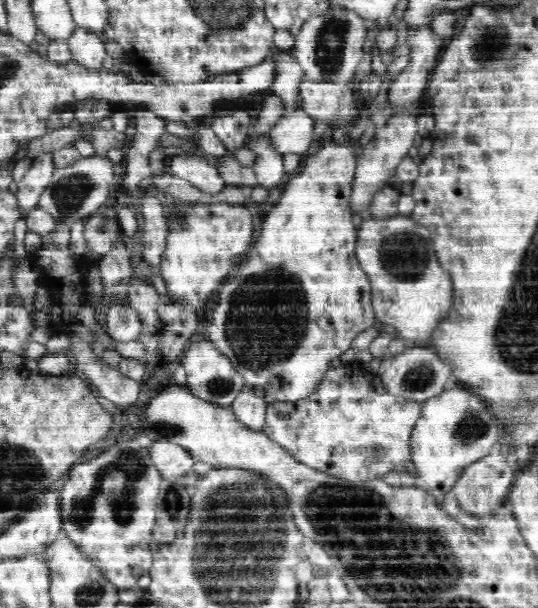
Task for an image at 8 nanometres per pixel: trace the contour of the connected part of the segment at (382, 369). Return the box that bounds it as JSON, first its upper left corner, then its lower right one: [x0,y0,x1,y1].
[377,344,455,403]

